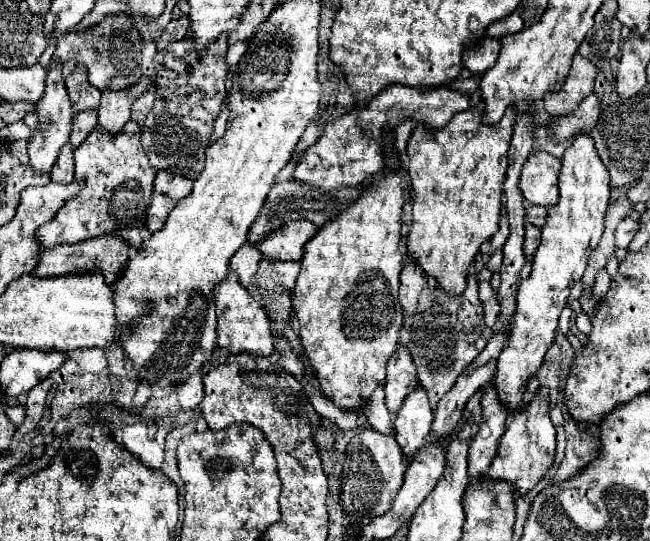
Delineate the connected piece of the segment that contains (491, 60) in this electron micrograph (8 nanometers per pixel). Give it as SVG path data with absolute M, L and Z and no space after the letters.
M483 37L481 41L473 43L463 51L463 65L471 73L485 73L487 69L491 69L491 65L495 65L497 53L499 53L499 41Z

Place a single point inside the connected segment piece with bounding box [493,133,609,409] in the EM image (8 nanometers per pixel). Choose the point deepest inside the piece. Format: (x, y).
(574, 226)

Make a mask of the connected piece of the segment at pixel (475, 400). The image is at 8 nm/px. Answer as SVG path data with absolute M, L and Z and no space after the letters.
M481 389L467 401L467 407L465 407L469 413L465 413L465 417L463 417L463 421L467 421L467 419L473 419L475 423L479 423L481 421Z

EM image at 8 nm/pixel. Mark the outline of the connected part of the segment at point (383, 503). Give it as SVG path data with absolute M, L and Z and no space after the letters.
M371 427L361 429L349 441L347 453L343 455L343 505L357 521L363 517L383 515L403 483L407 465L407 455L403 455L403 449L399 449L393 435L383 435Z

